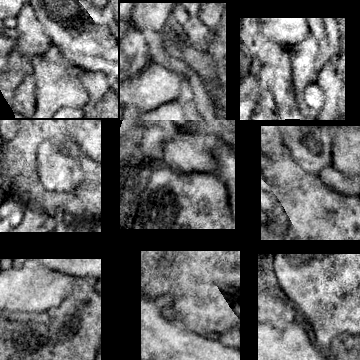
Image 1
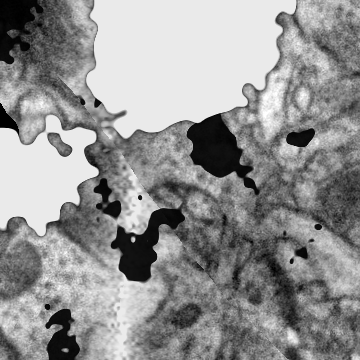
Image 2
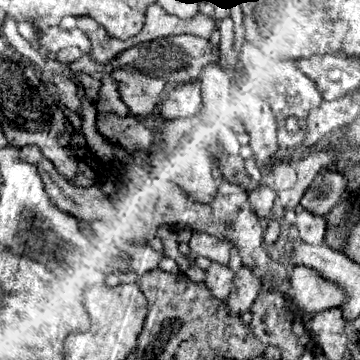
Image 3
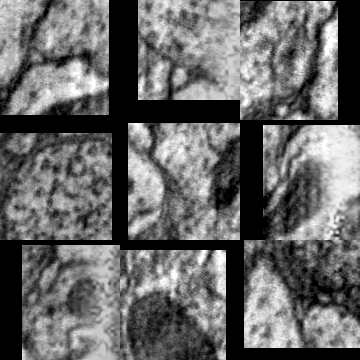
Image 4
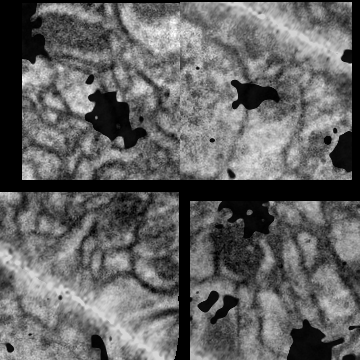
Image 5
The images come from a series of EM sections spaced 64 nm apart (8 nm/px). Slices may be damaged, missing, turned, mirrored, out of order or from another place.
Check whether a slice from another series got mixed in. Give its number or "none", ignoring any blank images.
4

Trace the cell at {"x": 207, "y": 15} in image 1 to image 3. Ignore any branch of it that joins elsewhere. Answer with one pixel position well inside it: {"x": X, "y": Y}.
{"x": 329, "y": 187}

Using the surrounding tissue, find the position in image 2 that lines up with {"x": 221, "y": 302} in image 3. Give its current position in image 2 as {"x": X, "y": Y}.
{"x": 210, "y": 263}

